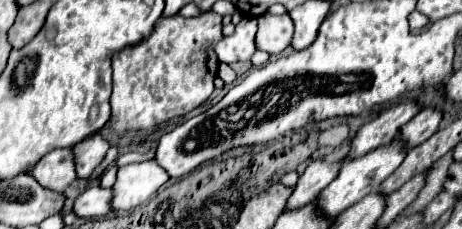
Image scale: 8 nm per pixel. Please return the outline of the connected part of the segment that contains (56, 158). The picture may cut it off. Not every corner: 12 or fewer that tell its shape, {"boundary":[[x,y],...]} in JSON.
{"boundary":[[56,149],[24,173],[44,189],[76,179],[72,149]]}

